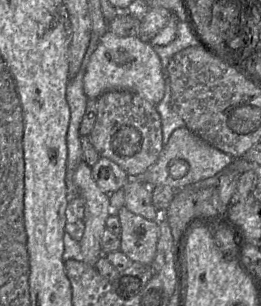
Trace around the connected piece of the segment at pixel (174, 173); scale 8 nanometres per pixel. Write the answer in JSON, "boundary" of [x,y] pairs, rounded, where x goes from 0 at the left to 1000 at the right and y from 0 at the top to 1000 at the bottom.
{"boundary":[[[705,412],[663,428],[602,526],[536,575],[494,575],[490,598],[544,595],[571,611],[648,608],[663,618],[697,618],[835,569],[893,523],[885,507],[812,477]]]}

